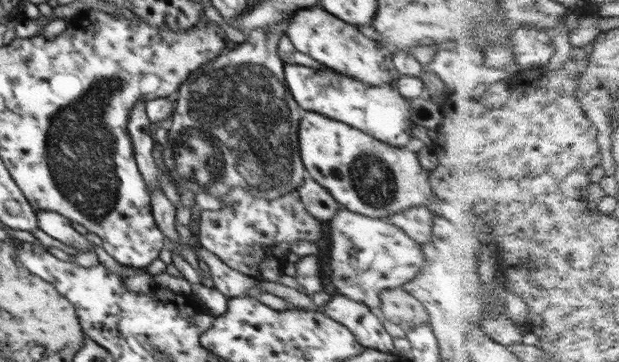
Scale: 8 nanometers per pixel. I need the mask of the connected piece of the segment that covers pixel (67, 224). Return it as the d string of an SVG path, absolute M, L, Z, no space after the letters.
M36 211L36 219L38 228L41 228L43 232L52 236L55 240L59 240L67 246L73 246L78 252L94 251L94 245L87 241L86 235L77 232L73 228L72 221L57 214L57 211Z

